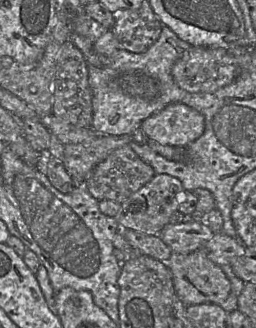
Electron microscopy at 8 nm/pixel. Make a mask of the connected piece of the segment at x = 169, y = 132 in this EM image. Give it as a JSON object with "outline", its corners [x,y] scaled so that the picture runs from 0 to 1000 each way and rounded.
{"outline":[[[680,314],[555,369],[547,387],[625,439],[730,445],[793,409],[801,363],[766,332]]]}

